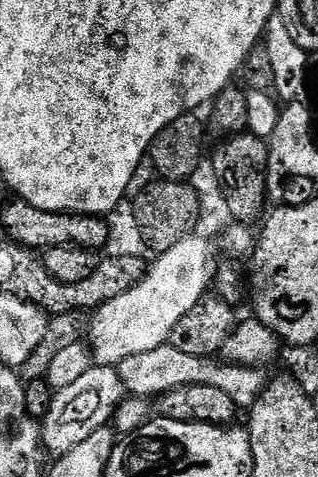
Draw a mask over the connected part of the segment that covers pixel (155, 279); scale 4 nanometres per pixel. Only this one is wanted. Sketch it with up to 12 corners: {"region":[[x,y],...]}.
{"region":[[204,239],[178,241],[96,308],[90,350],[116,367],[165,346],[218,271]]}

